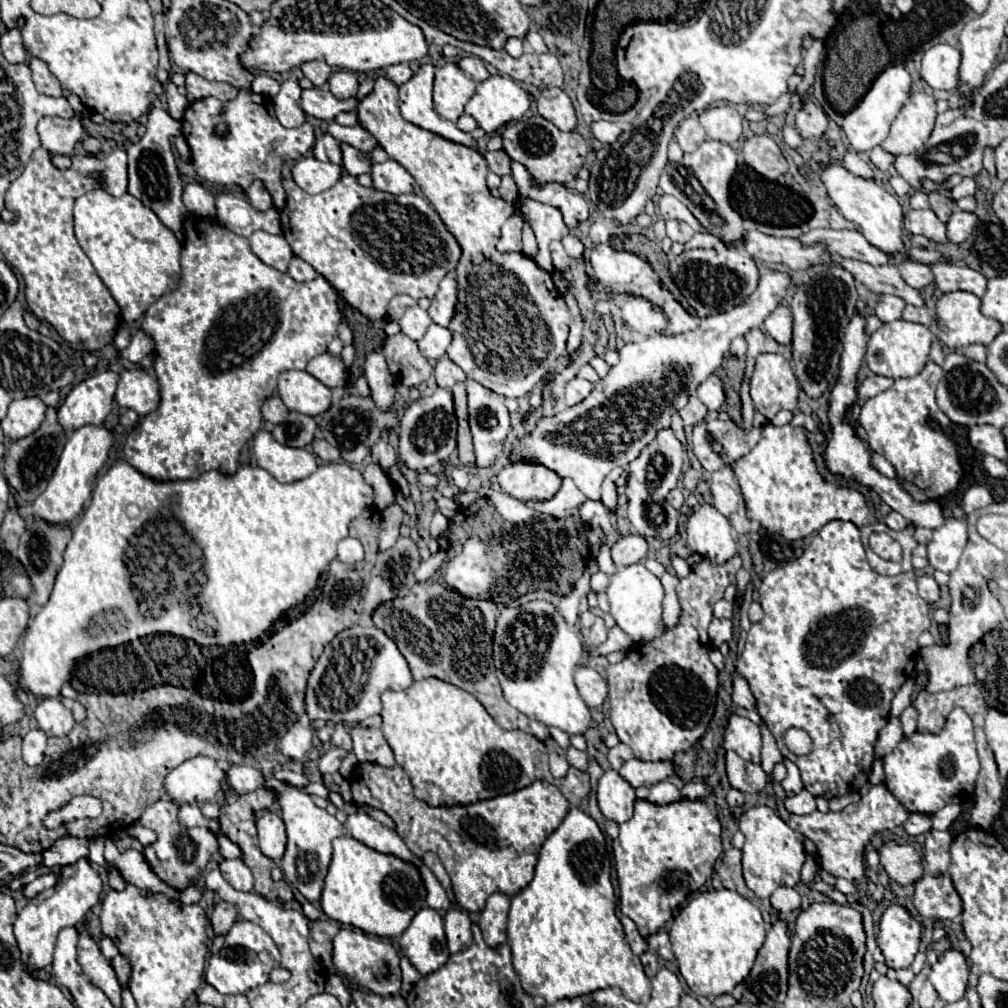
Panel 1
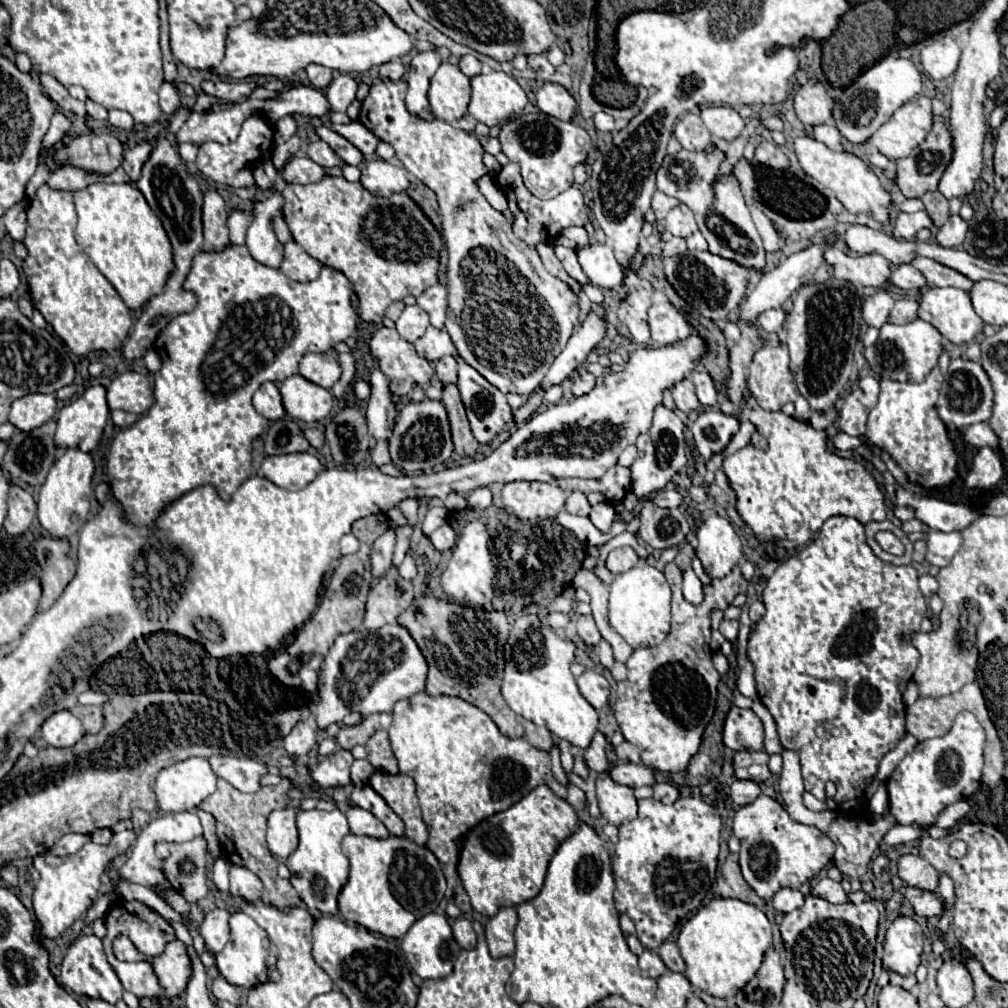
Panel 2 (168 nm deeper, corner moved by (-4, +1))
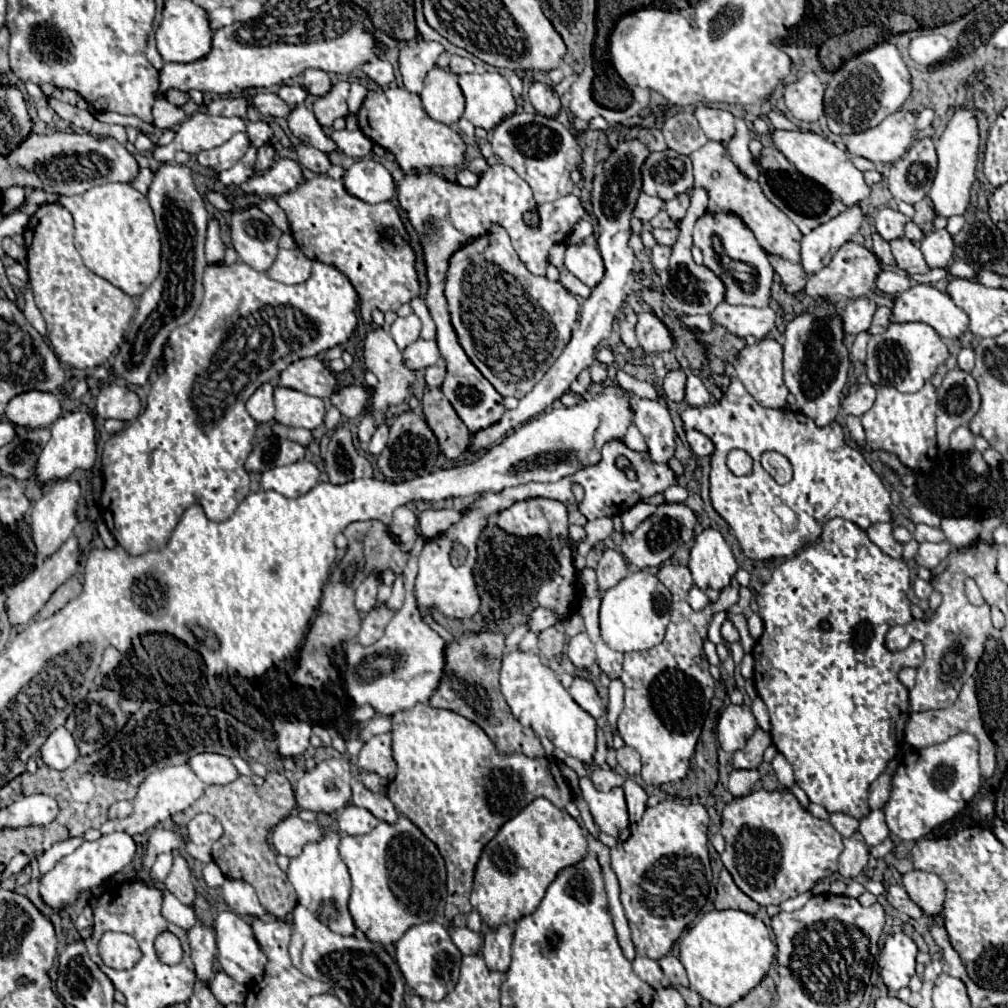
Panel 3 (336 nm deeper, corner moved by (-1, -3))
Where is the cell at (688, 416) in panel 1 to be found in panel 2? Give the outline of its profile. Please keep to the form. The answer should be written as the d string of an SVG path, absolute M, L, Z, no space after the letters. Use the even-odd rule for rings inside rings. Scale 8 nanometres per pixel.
M683 379L681 383L677 383L677 387L671 389L673 391L673 399L675 399L675 405L683 411L683 413L691 413L691 411L697 411L701 407L697 395L695 395L695 387L693 387L693 381L691 379Z

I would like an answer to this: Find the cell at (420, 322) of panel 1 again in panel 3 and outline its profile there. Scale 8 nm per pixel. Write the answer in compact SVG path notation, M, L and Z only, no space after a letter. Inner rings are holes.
M412 313L412 315L408 315L408 317L398 317L398 319L392 323L390 335L392 335L392 339L396 341L396 345L398 345L400 349L406 349L408 345L412 345L412 343L418 339L420 329L422 329L422 323L420 323L420 319Z

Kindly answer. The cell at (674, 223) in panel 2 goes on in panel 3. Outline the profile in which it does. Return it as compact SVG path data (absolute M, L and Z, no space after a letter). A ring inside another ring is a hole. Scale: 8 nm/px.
M680 193L680 195L676 195L674 199L666 201L666 211L670 213L670 217L672 217L674 221L682 221L684 215L686 215L688 205L690 205L690 193Z

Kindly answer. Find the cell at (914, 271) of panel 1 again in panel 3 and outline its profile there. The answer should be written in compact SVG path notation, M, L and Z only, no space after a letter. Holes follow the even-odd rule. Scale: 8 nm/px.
M884 269L876 279L876 287L888 295L898 295L898 293L906 291L910 285L912 285L910 277L896 269Z

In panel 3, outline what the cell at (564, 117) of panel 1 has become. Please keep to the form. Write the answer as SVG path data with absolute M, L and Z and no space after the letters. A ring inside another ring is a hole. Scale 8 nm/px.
M536 81L536 83L532 83L528 95L530 95L530 103L534 105L534 109L538 113L542 113L546 117L556 117L558 115L558 111L560 111L560 97L558 97L558 93L550 85Z

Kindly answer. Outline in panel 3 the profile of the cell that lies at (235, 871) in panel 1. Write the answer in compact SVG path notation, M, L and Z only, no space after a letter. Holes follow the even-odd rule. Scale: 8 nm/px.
M226 879L226 883L222 885L222 893L230 909L238 915L252 915L258 919L268 915L268 911L260 905L254 889L240 879Z

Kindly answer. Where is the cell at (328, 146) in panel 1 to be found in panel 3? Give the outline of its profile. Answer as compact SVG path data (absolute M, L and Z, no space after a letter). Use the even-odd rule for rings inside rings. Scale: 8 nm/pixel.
M298 145L296 147L296 153L298 153L298 163L306 169L310 169L312 173L316 175L324 175L328 169L330 169L330 161L328 157L318 151L316 147L310 147L310 145Z

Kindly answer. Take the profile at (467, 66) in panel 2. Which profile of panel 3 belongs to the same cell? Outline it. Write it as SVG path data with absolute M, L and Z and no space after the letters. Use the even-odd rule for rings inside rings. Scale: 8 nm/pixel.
M452 55L448 67L456 75L460 75L460 73L472 73L474 71L474 63L470 59L464 59L464 57L458 57L458 55Z

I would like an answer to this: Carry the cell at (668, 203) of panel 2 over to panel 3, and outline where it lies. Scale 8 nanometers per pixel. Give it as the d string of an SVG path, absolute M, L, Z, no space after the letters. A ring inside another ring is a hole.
M640 193L632 215L638 217L640 221L650 221L662 207L664 207L664 201L662 201L662 199L650 197L650 195L646 195L646 193Z

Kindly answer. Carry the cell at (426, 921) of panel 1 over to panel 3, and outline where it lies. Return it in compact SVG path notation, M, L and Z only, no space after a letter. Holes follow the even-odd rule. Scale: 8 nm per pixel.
M422 923L410 927L402 939L396 943L396 963L404 975L406 985L422 999L428 1001L440 1001L448 995L448 991L456 985L454 971L460 971L462 955L458 947L454 947L448 931L440 923Z

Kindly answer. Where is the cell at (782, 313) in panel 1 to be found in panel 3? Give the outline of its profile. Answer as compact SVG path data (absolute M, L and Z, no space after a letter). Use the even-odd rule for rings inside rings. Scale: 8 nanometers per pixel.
M720 303L712 313L712 321L716 327L724 327L726 331L738 335L738 337L748 337L752 335L754 339L764 339L770 329L774 327L774 311L770 307L758 309L758 307L734 307L728 303Z

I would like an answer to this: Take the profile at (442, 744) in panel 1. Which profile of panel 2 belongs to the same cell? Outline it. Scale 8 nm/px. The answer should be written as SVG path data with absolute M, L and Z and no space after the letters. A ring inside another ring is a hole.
M417 693L397 701L389 739L399 761L399 773L415 779L423 819L429 827L427 849L439 859L447 879L445 897L471 919L473 909L455 869L461 835L473 823L511 807L537 785L549 785L563 799L567 789L553 779L547 751L529 745L523 737L511 739L503 735L485 711L461 697Z

